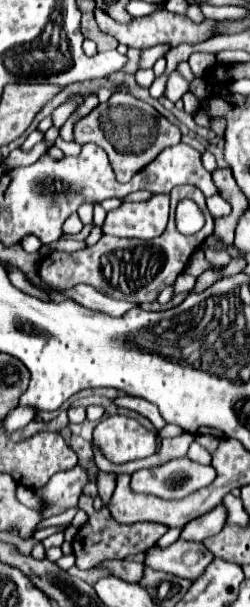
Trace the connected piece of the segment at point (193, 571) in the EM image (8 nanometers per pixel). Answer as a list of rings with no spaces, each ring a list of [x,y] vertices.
[[[178,539],[166,549],[160,547],[148,549],[144,557],[144,565],[156,571],[164,571],[194,581],[198,575],[204,573],[204,569],[212,559],[214,555],[202,543]]]

